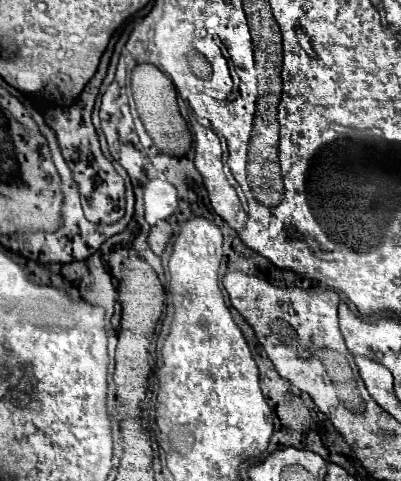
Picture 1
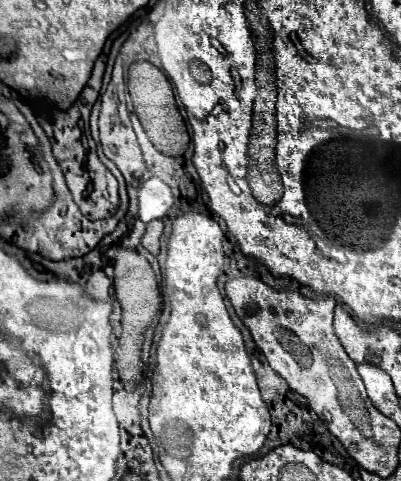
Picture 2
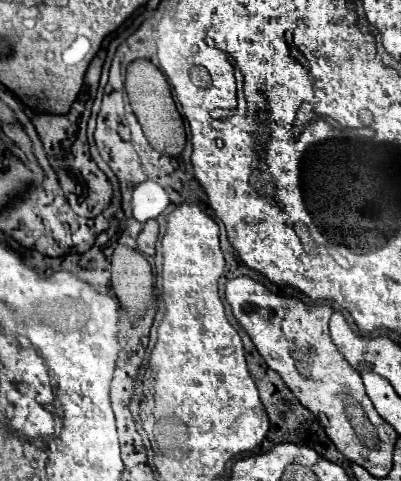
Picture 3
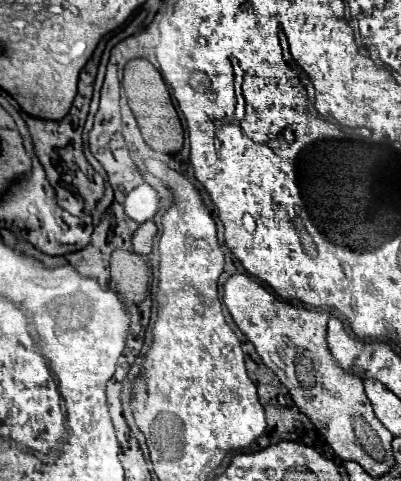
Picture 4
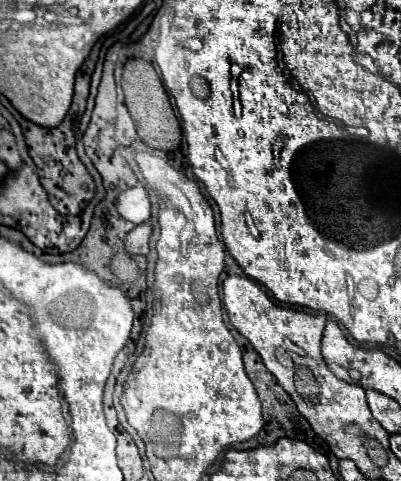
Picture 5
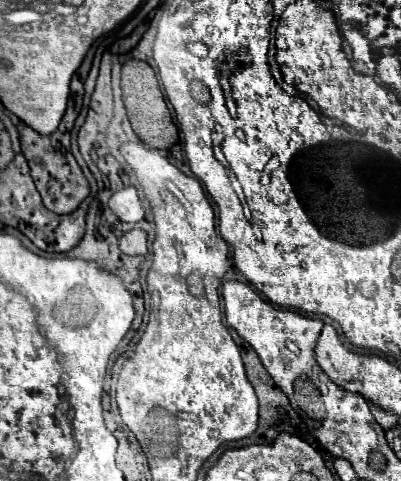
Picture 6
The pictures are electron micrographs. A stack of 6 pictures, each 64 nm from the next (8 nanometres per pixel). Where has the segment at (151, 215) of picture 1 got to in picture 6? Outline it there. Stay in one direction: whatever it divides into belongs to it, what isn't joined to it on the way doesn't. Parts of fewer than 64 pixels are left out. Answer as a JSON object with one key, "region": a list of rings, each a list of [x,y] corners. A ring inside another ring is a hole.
{"region":[[[126,186],[112,194],[108,202],[110,210],[122,220],[122,222],[140,222],[144,218],[144,208],[138,196],[138,190],[134,186]]]}

